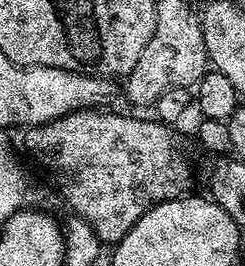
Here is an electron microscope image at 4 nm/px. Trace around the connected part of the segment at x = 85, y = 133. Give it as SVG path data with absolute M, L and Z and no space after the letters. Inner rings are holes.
M110 109L76 111L73 115L65 115L64 118L54 119L50 123L40 123L36 127L27 127L24 135L26 135L27 149L54 174L54 179L58 182L59 193L66 198L67 205L74 210L71 212L77 218L88 221L88 225L92 225L96 237L103 245L116 245L130 232L132 225L136 225L136 221L140 221L140 217L144 217L144 213L148 213L148 209L152 209L158 203L163 203L169 199L185 196L191 190L190 167L186 164L185 157L182 156L182 147L178 144L177 137L174 136L175 128L173 126L159 123L157 118L154 117L149 117L150 119L133 119L130 115L113 115L112 112L106 110Z

